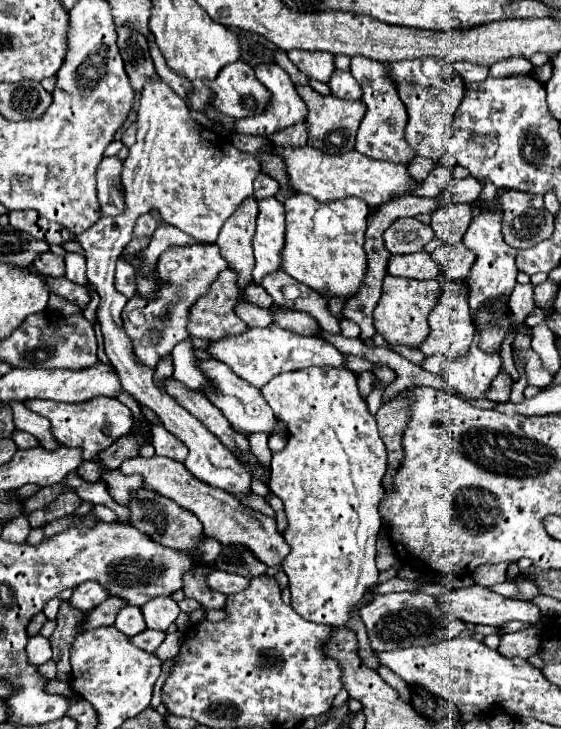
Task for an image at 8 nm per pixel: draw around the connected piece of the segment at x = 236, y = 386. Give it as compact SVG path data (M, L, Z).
M202 360L200 370L204 372L204 376L208 376L208 380L212 380L212 388L216 388L216 396L208 396L208 400L212 400L222 410L222 414L228 418L232 426L246 432L272 432L274 430L276 416L268 408L268 402L264 400L258 388L250 386L246 380L240 380L226 364L218 360Z

